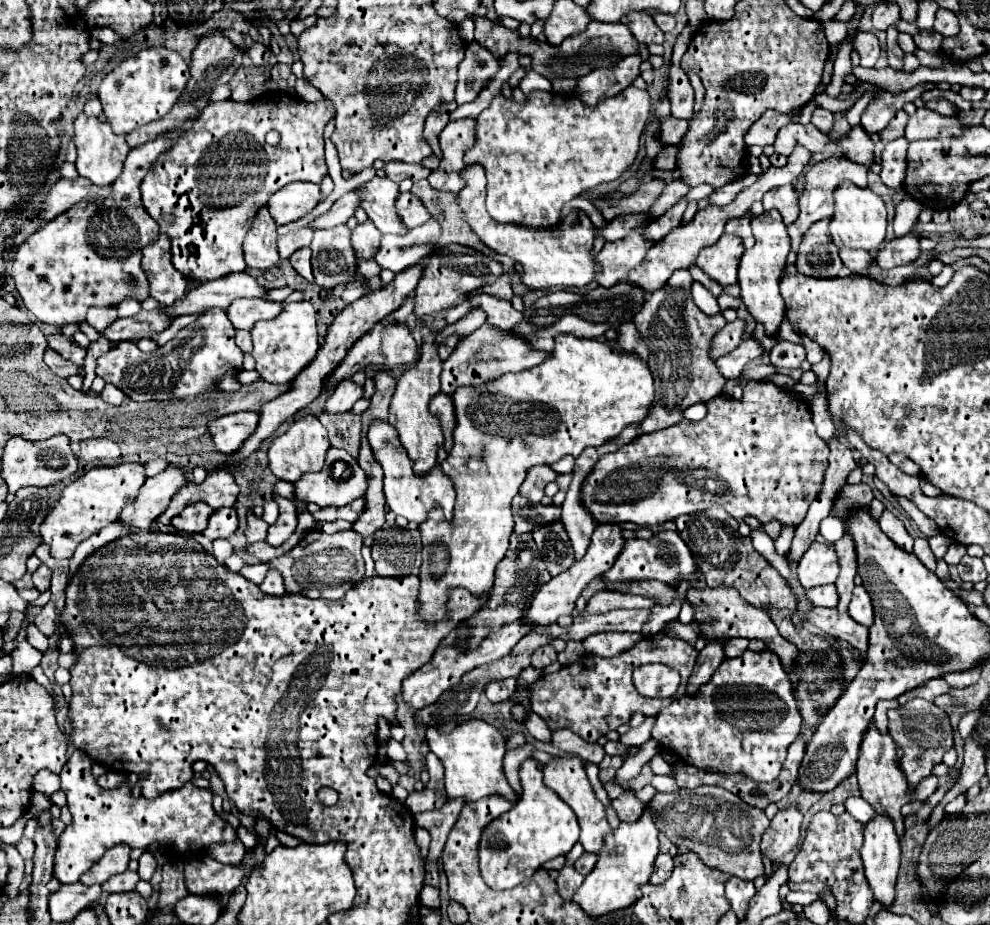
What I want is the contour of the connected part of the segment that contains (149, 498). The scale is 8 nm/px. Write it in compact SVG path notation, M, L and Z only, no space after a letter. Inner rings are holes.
M167 467L163 473L147 479L137 495L137 499L119 515L119 521L127 527L127 533L149 531L153 519L169 505L169 499L177 493L179 487L187 485L189 477L179 467Z

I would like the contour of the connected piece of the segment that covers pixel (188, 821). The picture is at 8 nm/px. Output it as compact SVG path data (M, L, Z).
M73 751L67 765L59 773L61 789L67 793L67 805L73 815L71 825L59 837L59 847L55 853L53 877L67 885L77 883L79 877L93 865L105 849L117 843L129 843L131 847L147 849L149 843L159 841L165 843L171 853L183 855L199 855L211 843L233 841L235 829L223 821L213 809L213 793L209 789L199 789L193 783L185 783L181 789L165 791L157 799L133 797L129 775L123 777L123 783L115 789L101 789L91 775L89 755L81 751Z

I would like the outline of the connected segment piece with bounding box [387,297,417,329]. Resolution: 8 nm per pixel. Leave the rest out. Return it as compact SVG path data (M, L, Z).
M407 297L405 303L397 311L393 311L387 319L389 319L389 323L399 323L399 325L405 323L409 329L413 329L417 325L417 317L413 315L413 299Z

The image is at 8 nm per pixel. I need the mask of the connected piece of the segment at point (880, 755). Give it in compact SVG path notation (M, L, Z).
M869 727L869 731L865 733L865 739L861 743L861 757L857 761L857 777L859 777L859 791L861 797L877 811L877 813L887 813L895 825L897 837L903 837L905 831L905 823L903 823L903 815L901 815L901 807L909 801L925 801L929 795L935 793L937 785L939 785L939 777L927 777L921 781L921 785L911 787L905 779L905 775L901 773L901 769L897 767L897 753L895 753L895 743L891 739L891 735L881 735L875 727Z

